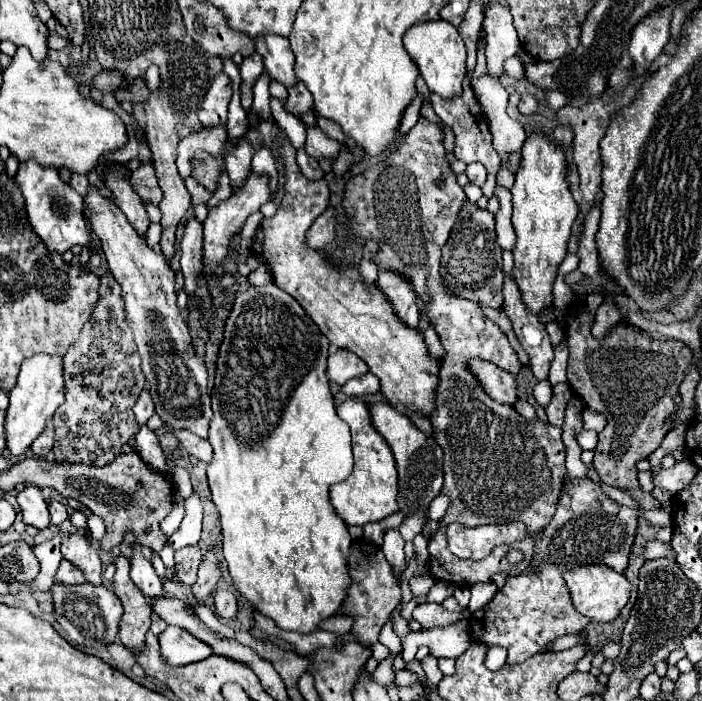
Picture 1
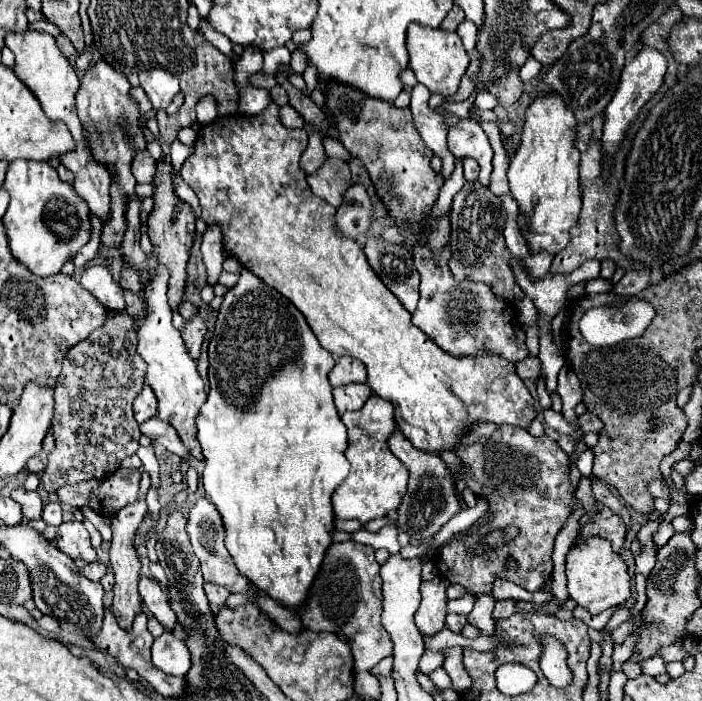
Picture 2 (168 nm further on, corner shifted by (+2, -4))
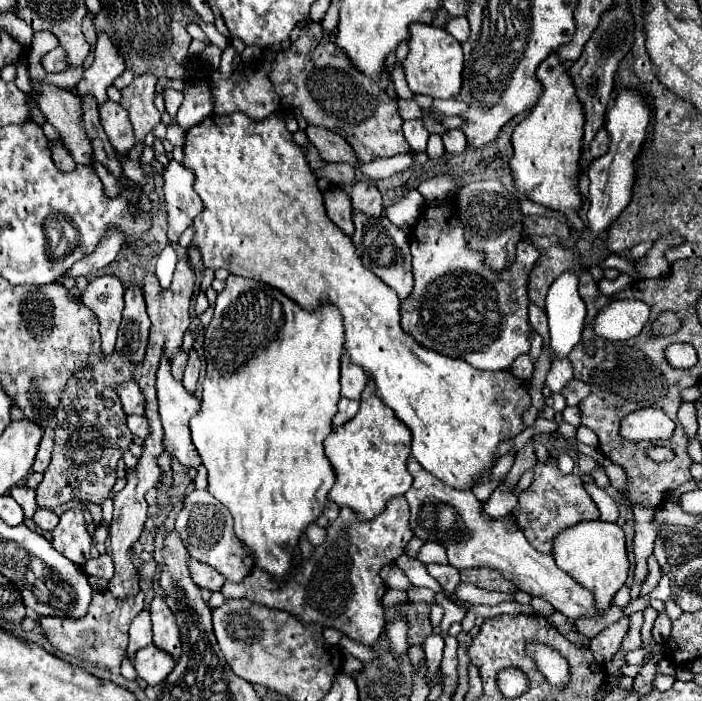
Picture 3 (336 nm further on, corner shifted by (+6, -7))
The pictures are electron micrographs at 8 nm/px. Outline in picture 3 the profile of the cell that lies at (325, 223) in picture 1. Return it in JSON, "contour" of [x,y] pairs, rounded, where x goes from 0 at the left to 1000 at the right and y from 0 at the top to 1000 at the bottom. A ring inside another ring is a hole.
{"contour":[[[509,258],[500,267],[500,287],[503,298],[514,301],[526,310],[540,310],[546,301],[543,292],[543,275],[531,264],[531,258]]]}

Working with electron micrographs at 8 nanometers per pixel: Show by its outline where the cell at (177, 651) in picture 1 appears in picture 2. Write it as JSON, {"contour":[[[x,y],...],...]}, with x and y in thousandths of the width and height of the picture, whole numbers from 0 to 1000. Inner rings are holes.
{"contour":[[[232,902],[215,922],[215,939],[221,953],[241,964],[264,964],[272,953],[272,933],[258,907]]]}

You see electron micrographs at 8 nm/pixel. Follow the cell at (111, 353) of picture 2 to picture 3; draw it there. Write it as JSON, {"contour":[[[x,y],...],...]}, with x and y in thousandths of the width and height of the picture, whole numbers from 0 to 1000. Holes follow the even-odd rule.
{"contour":[[[161,501],[155,506],[150,504],[130,504],[127,506],[127,521],[115,529],[110,529],[93,549],[90,563],[87,563],[87,575],[81,581],[81,609],[78,609],[78,643],[75,643],[75,655],[67,666],[67,672],[61,675],[61,686],[56,689],[53,700],[53,720],[56,723],[67,723],[67,726],[78,726],[101,712],[113,712],[113,715],[127,715],[127,718],[147,718],[164,686],[167,686],[167,658],[175,652],[175,646],[184,641],[184,635],[189,632],[189,618],[184,615],[178,598],[178,586],[172,581],[172,569],[167,563],[167,552],[184,544],[192,544],[192,529],[195,521],[187,518],[184,512],[178,512],[172,504]]]}

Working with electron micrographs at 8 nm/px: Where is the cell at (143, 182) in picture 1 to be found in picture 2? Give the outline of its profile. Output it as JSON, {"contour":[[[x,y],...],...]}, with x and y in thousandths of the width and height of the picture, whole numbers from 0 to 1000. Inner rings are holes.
{"contour":[[[209,214],[192,217],[187,240],[189,240],[189,251],[195,254],[198,262],[218,260],[218,254],[221,254],[221,228],[215,225],[215,220]]]}

